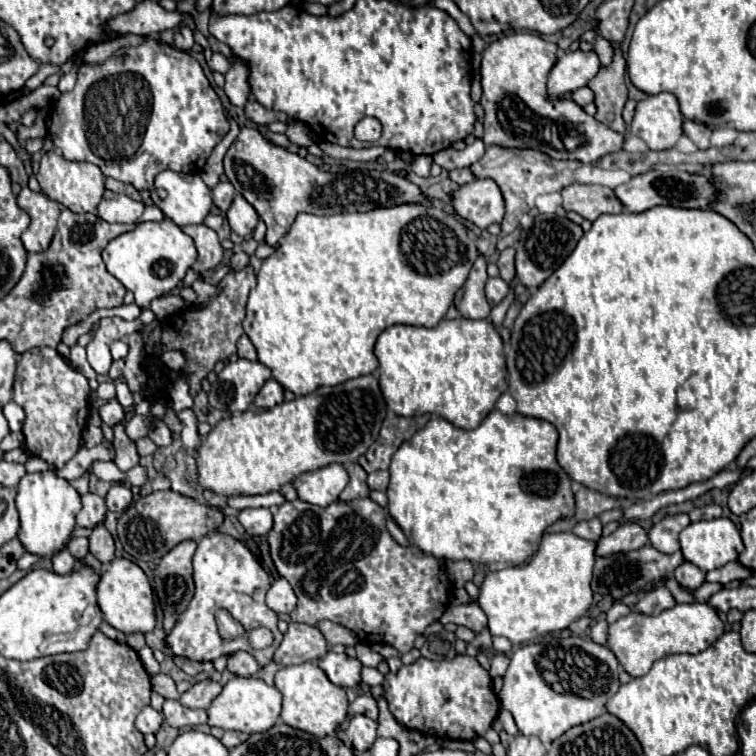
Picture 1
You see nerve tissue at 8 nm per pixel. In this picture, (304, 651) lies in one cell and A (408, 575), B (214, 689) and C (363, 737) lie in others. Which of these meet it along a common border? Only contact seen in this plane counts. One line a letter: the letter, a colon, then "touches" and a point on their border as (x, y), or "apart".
A: touches (301, 623)
B: apart
C: apart

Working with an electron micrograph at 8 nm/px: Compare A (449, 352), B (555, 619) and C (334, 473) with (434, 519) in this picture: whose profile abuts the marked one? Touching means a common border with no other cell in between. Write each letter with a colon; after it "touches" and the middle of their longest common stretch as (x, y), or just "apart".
A: touches (456, 425)
B: touches (527, 560)
C: apart

